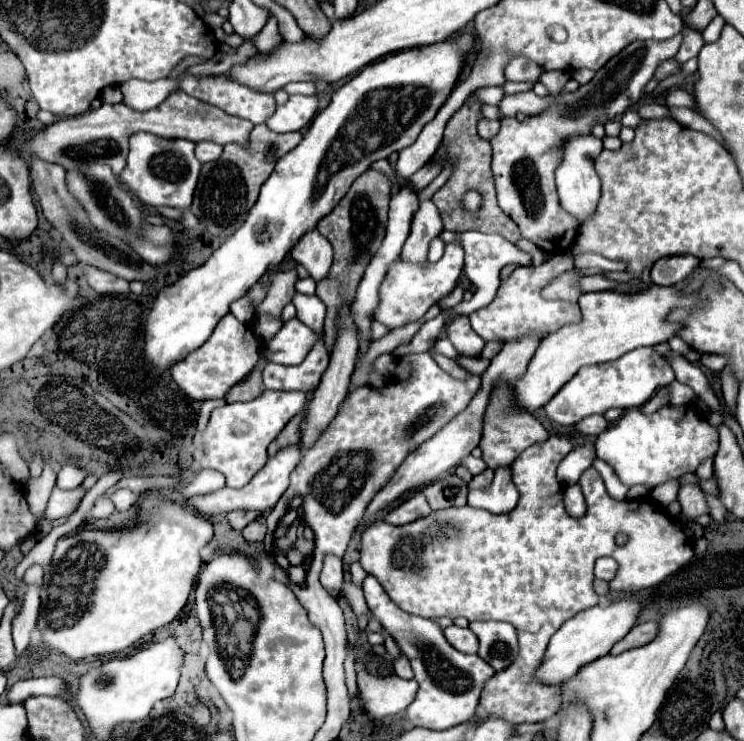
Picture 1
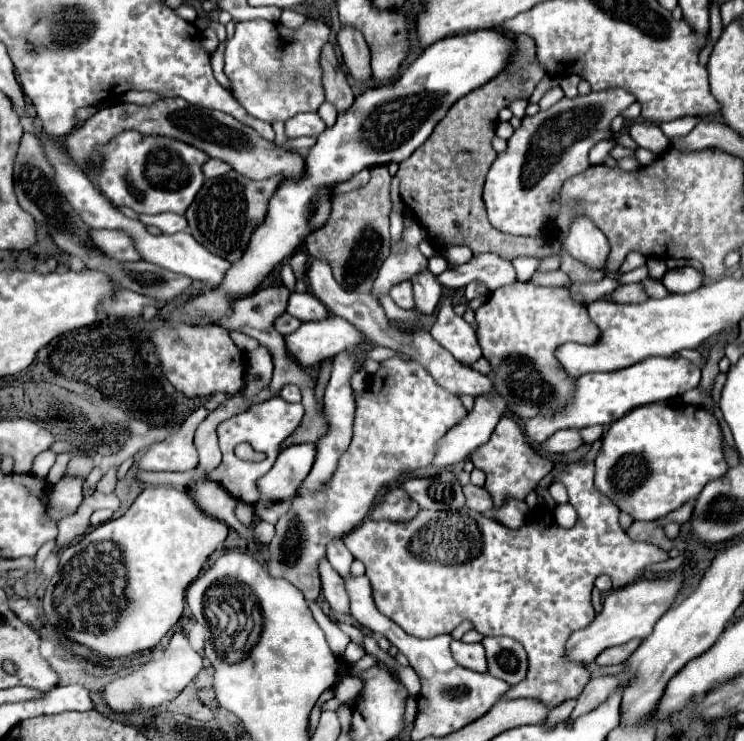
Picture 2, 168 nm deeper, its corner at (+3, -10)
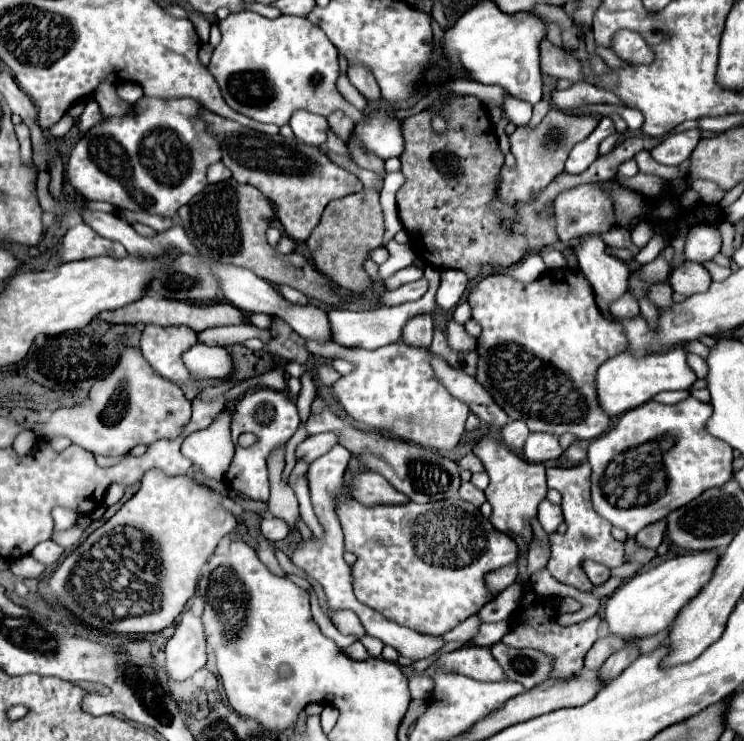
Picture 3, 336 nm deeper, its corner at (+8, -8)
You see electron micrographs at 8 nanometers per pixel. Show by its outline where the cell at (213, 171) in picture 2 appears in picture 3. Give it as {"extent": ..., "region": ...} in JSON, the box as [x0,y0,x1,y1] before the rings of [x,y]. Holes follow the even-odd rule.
{"extent":[208,161,232,183],"region":[[[218,161],[218,163],[214,163],[214,165],[208,167],[208,183],[228,181],[230,177],[232,177],[232,173],[230,173],[230,169],[222,161]]]}

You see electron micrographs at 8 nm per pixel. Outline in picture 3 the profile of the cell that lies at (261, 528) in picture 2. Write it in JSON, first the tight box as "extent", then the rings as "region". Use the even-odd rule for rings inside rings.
{"extent":[260,517,290,541],"region":[[[266,517],[262,521],[260,529],[262,529],[264,537],[270,539],[270,541],[280,541],[280,539],[284,539],[290,533],[288,523],[284,519],[276,519],[276,517]]]}

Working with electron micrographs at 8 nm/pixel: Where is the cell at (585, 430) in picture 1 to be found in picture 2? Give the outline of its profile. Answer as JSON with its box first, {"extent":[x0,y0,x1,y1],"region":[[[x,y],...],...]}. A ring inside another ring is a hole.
{"extent":[543,429,583,453],"region":[[[561,429],[543,443],[543,447],[549,453],[569,453],[581,445],[583,445],[583,439],[581,439],[577,429]]]}

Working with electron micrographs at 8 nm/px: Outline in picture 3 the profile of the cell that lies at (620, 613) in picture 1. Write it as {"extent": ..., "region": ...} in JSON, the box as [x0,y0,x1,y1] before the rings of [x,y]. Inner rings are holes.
{"extent":[606,549,720,639],"region":[[[714,549],[680,555],[620,585],[618,591],[612,597],[608,597],[608,603],[606,603],[606,623],[610,633],[622,639],[636,639],[636,637],[650,637],[666,629],[674,621],[678,611],[688,601],[692,601],[692,597],[696,597],[696,593],[700,593],[704,585],[708,585],[718,559],[720,559],[720,553]]]}

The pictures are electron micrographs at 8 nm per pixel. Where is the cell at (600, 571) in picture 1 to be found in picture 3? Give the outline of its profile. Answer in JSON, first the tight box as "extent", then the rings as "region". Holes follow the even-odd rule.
{"extent":[584,561,610,585],"region":[[[586,561],[584,563],[584,571],[588,575],[588,579],[594,583],[594,585],[602,585],[610,579],[610,569],[606,565],[600,565],[596,561]]]}

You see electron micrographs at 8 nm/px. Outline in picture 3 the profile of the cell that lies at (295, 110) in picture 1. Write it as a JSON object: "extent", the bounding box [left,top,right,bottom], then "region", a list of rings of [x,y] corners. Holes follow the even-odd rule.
{"extent":[290,111,328,147],"region":[[[296,111],[290,119],[290,127],[302,143],[320,147],[328,137],[328,119],[322,115],[312,115],[308,111]]]}

